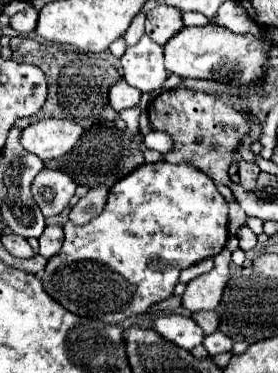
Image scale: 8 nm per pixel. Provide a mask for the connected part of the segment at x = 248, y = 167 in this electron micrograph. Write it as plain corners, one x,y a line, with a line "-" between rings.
236,159
236,165
238,165
238,175
240,175
240,185
246,187
248,191
254,191
256,177
260,173
258,165
250,163
250,161
244,161
244,159

